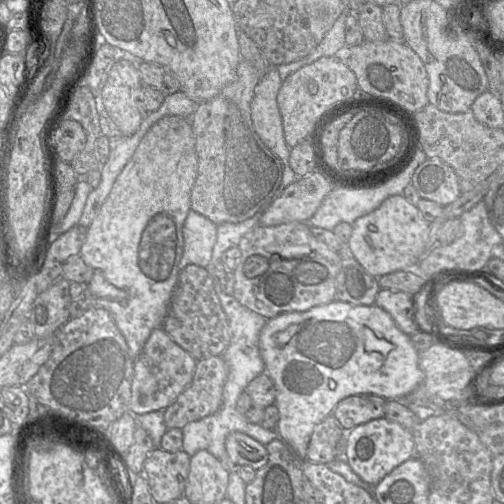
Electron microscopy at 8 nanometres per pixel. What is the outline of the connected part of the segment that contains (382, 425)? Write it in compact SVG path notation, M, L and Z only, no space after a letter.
M384 417L356 426L346 434L344 460L371 487L375 487L394 468L414 456L415 444L411 431Z

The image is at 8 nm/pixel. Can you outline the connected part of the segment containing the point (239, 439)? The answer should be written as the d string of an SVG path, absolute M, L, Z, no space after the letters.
M231 432L225 439L225 448L232 466L249 466L255 471L268 461L265 447L255 439L241 432Z

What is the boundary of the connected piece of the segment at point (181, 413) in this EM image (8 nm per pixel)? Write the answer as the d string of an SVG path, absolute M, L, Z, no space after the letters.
M221 355L197 360L190 385L164 410L167 429L182 429L186 424L217 412L223 401L223 387L227 380L228 367Z

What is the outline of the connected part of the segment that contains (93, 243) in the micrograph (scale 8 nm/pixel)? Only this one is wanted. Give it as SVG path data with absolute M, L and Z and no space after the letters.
M165 116L150 127L116 178L109 196L87 228L80 256L93 270L83 297L89 308L107 310L135 359L151 332L163 326L184 248L183 225L191 210L191 191L198 174L196 139L190 118Z

